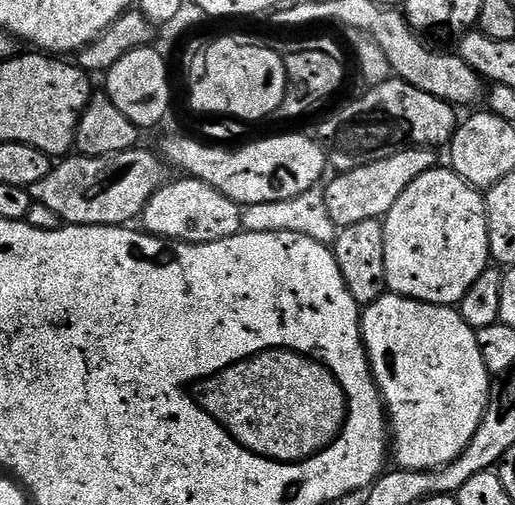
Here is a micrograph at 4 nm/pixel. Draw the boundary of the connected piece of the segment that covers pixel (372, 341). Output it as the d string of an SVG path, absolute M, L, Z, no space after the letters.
M390 291L362 310L361 324L371 374L375 376L387 411L389 449L394 464L400 469L426 473L445 468L466 451L473 435L477 435L477 427L481 427L487 401L491 398L493 375L485 367L485 359L481 359L476 330L465 323L458 308L430 305Z

